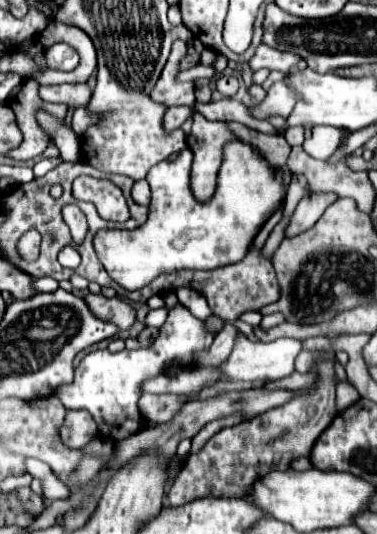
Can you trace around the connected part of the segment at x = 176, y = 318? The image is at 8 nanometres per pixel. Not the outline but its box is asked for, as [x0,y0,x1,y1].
[58,305,214,433]

